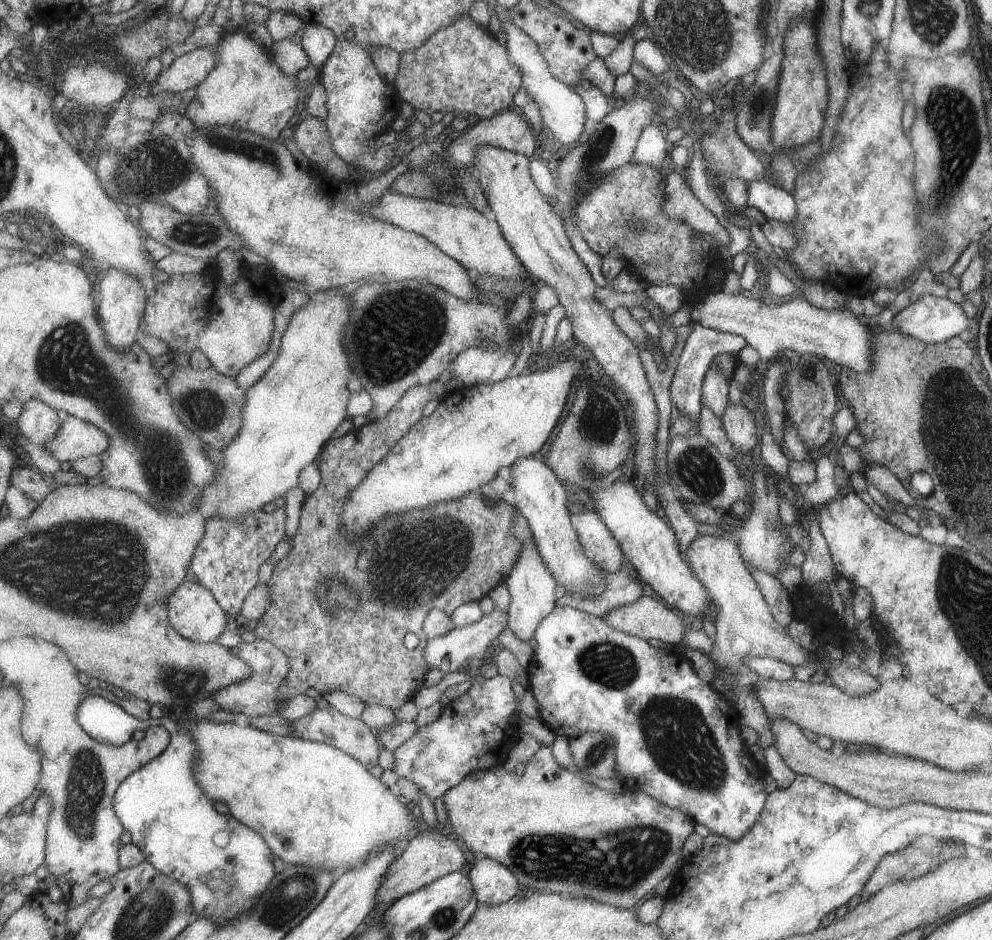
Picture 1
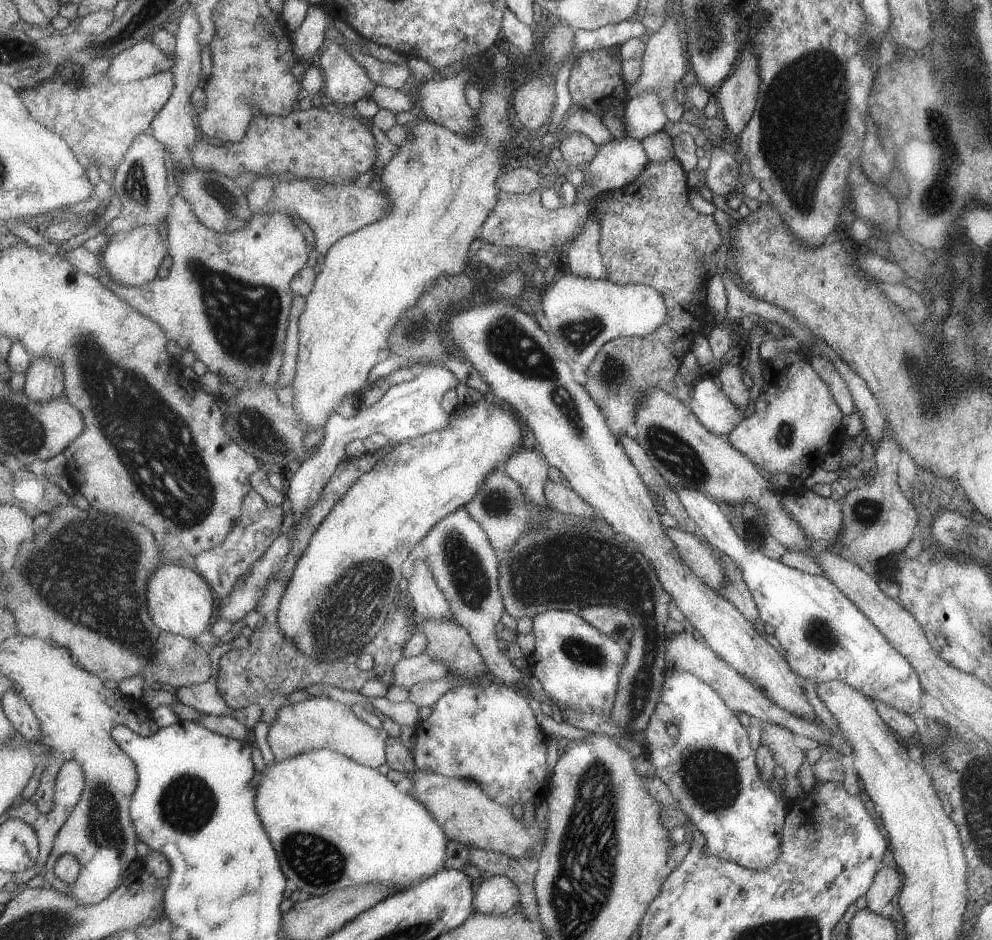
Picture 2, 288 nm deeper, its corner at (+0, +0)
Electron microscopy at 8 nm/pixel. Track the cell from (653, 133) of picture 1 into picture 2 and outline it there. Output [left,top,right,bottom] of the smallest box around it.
[623,94,667,142]

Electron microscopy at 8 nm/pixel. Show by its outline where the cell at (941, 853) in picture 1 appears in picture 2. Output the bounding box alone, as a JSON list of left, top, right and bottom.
[865,868,903,914]

